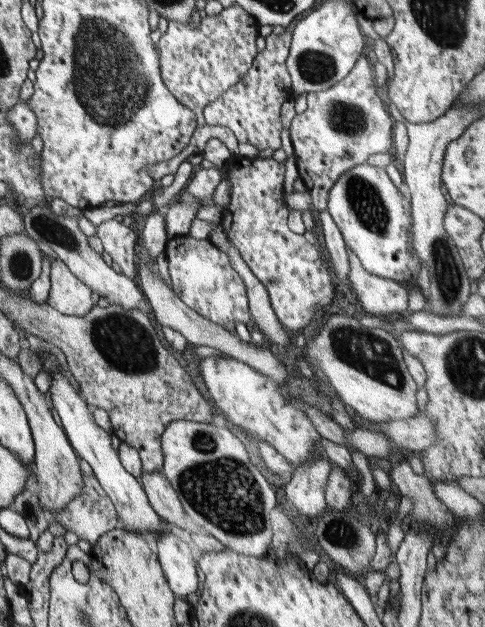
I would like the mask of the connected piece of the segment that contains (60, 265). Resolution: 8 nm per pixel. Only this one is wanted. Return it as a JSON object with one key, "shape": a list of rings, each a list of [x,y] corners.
{"shape":[[[49,259],[51,286],[47,304],[62,314],[86,316],[96,306],[92,302],[93,290],[60,259]]]}

